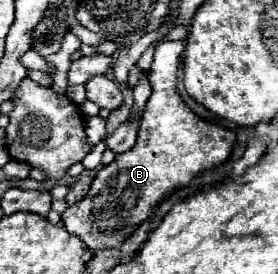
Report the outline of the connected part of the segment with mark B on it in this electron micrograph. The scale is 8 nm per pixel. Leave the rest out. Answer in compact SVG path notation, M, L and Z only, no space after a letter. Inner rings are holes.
M163 41L161 45L157 45L155 59L153 59L151 73L149 73L153 93L143 109L135 147L129 149L127 153L117 155L113 163L109 163L101 171L97 171L87 197L77 201L75 205L71 205L61 215L65 229L71 231L73 235L81 237L81 241L91 251L105 249L105 247L119 247L125 239L129 239L129 235L153 213L153 209L167 195L171 195L175 189L187 185L187 183L191 183L203 171L225 163L235 145L235 133L231 129L225 129L217 123L209 123L209 121L201 119L181 99L181 95L177 91L177 69L179 69L179 57L181 57L183 49L185 49L185 41Z

